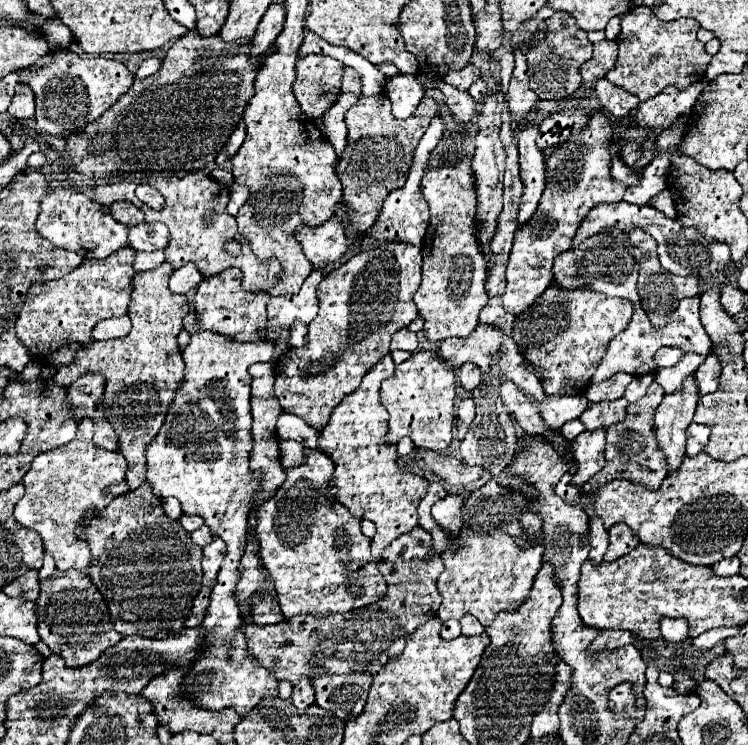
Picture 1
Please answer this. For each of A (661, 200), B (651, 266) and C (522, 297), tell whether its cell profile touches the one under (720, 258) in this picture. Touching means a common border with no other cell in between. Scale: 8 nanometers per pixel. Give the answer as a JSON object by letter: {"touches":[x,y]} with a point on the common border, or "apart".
{"A":{"touches":[661,211]},"B":{"touches":[658,255]},"C":{"touches":[588,214]}}

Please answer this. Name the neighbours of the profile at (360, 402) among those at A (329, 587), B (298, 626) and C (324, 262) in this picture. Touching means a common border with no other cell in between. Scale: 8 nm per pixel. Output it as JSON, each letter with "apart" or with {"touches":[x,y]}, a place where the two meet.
{"A":{"touches":[332,482]},"B":{"touches":[392,542]},"C":"apart"}

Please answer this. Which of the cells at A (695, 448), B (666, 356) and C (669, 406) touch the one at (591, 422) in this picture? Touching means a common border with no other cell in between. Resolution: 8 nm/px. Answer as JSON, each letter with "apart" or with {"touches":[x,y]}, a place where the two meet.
{"A":"apart","B":"apart","C":"apart"}

